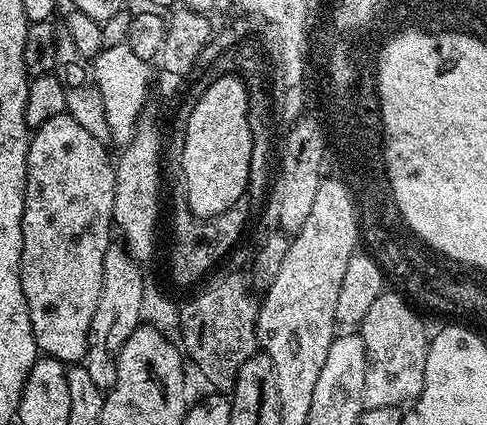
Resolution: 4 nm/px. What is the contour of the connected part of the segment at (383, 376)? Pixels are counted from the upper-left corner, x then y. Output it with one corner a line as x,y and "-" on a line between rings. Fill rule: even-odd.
386,289
380,297
376,297
372,309
368,309
368,314
364,316
364,321
360,325
360,334
368,361
368,369
364,373
366,407
402,407
417,399
418,394
424,389
424,361
430,345
428,331
426,335
426,327
413,309
415,310
401,294

